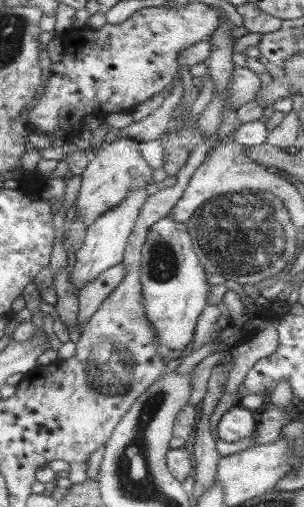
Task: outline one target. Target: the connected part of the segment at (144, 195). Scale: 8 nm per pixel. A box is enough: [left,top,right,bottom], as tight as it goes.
[71,188,149,293]

